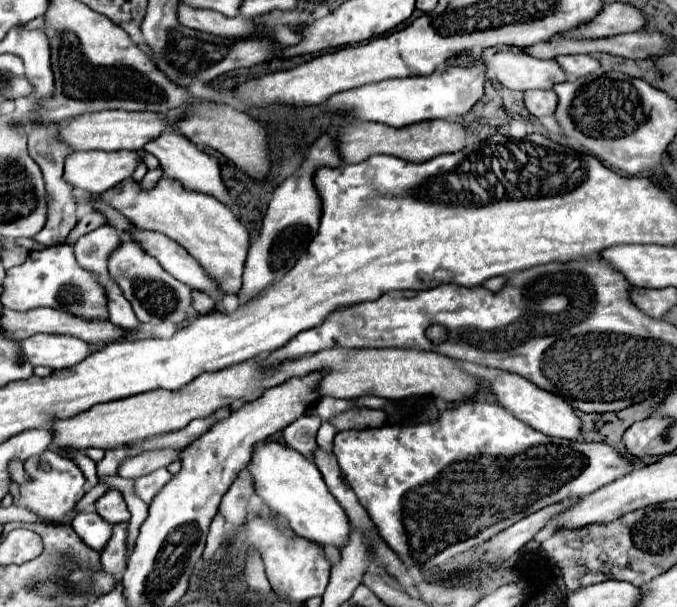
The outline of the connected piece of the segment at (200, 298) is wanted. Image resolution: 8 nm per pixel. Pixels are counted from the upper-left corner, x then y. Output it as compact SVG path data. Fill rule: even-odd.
M193 290L193 308L199 314L209 314L215 308L215 300L211 296L207 296L207 294L201 294L201 292Z

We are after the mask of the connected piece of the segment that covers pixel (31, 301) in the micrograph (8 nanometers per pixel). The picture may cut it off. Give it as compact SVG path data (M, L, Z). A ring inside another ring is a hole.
M67 244L29 252L29 258L23 264L7 270L3 288L5 290L1 294L1 302L5 308L11 308L11 310L23 312L31 308L49 306L49 308L79 316L83 320L105 322L109 318L105 288L101 286L99 278L95 278L95 274L91 274L89 270L77 264L73 256L73 246L67 246Z

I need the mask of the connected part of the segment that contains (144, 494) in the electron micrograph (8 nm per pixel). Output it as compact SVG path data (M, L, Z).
M159 468L159 470L151 472L151 474L145 474L145 476L137 478L137 480L135 480L135 492L139 494L139 498L141 498L145 504L149 504L149 502L155 498L155 494L157 494L171 478L173 478L173 476L167 472L167 468Z

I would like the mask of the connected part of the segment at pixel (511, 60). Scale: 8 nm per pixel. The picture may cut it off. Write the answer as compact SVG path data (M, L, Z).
M517 46L487 48L481 52L481 58L497 80L511 90L551 90L555 84L567 80L567 74L559 70L555 60L535 60Z

